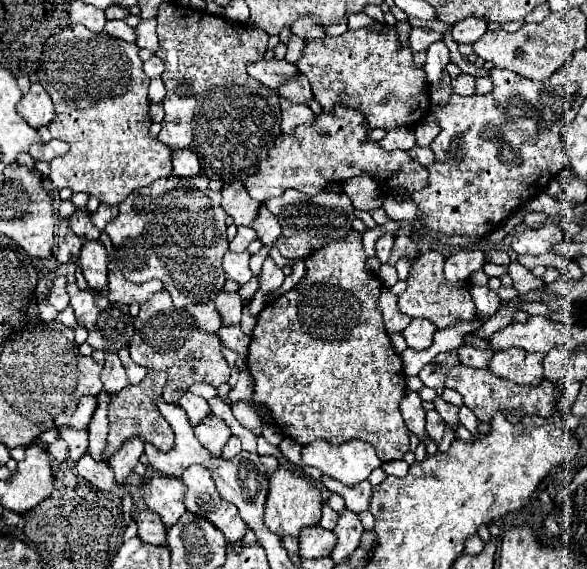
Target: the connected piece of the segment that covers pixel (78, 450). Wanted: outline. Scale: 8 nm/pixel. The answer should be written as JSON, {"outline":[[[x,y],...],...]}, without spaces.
{"outline":[[[60,428],[60,438],[68,444],[68,454],[74,462],[78,462],[88,452],[88,430]]]}

